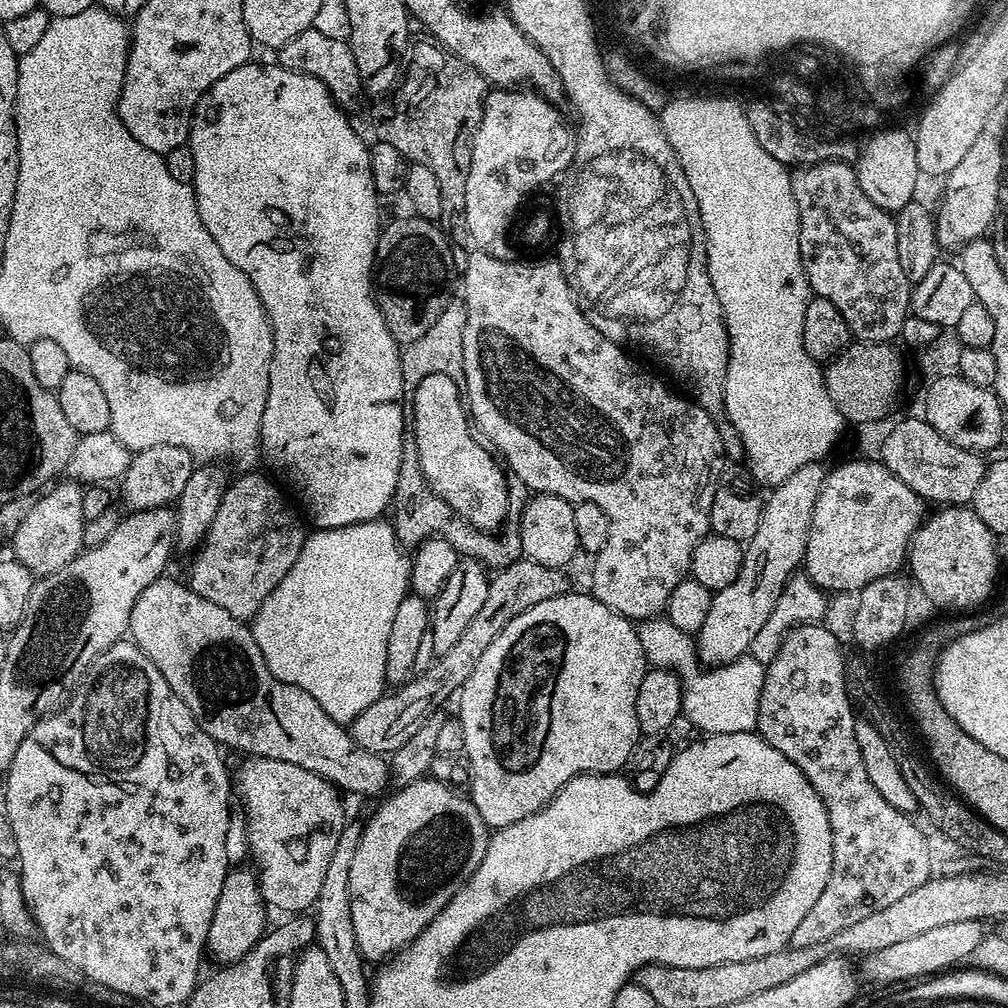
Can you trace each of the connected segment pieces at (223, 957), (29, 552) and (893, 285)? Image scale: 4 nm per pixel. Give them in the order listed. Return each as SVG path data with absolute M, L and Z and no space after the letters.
M233 867L226 882L222 882L222 894L218 894L218 906L214 906L214 918L210 918L207 955L212 955L220 966L241 960L266 931L264 912L266 913L266 905L264 897L260 895L257 873Z
M76 482L65 483L49 487L35 501L30 514L23 518L21 525L10 537L11 555L19 564L30 569L36 578L43 578L49 576L51 572L62 570L73 558L80 555L84 548L85 519L82 514L84 488Z
M827 160L821 164L805 164L792 172L794 202L800 215L798 246L809 289L838 306L838 314L846 318L853 337L870 344L887 344L900 335L904 319L910 315L913 281L906 278L902 262L898 262L898 234L893 213L882 210L866 198L858 186L856 169L843 160Z

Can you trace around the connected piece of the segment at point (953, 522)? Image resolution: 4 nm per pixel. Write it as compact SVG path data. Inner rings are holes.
M944 506L936 513L929 515L920 528L912 535L912 542L908 545L908 555L906 557L907 571L912 571L912 576L916 579L918 587L924 591L924 596L932 604L937 604L940 608L949 608L949 613L960 614L956 612L964 612L967 608L976 608L979 604L984 604L988 600L988 595L992 592L992 587L996 584L996 571L1000 568L1000 556L996 553L996 540L998 540L997 533L990 530L990 526L986 526L986 522L982 522L982 518L978 518L978 514L973 512L968 506Z

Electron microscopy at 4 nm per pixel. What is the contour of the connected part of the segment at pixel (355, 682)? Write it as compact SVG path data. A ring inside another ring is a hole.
M384 518L358 522L341 528L322 528L313 533L313 536L311 533L305 539L302 550L294 566L290 566L286 578L282 578L282 582L278 582L278 586L268 595L266 602L262 602L262 606L250 621L250 627L254 634L254 642L258 642L258 650L262 650L262 658L266 658L266 666L270 666L270 674L274 674L276 680L297 684L302 690L306 690L306 694L314 698L314 702L318 702L318 706L322 706L322 710L326 710L326 714L330 714L330 718L334 718L334 722L348 726L354 718L358 718L358 714L362 714L362 710L366 710L366 706L370 706L370 702L385 695L386 638L390 638L390 622L394 622L398 602L402 602L402 598L410 592L408 583L410 560L400 541L397 540L391 523Z

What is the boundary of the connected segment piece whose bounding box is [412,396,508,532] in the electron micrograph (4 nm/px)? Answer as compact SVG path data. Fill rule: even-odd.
M461 396L456 400L456 416L444 416L444 420L428 420L428 424L420 424L420 420L417 420L412 424L412 439L418 450L419 465L422 467L423 476L431 489L475 528L494 532L507 519L507 477L505 473L502 474L503 467L497 457L482 442L481 445L469 430L472 431L472 426Z

